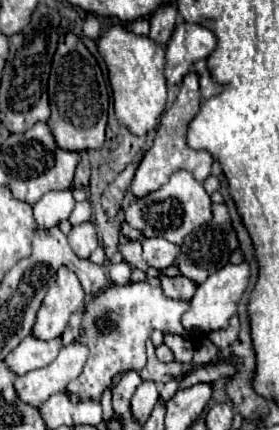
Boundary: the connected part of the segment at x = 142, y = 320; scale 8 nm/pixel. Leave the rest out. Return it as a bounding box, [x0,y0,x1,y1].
[65,282,189,400]

